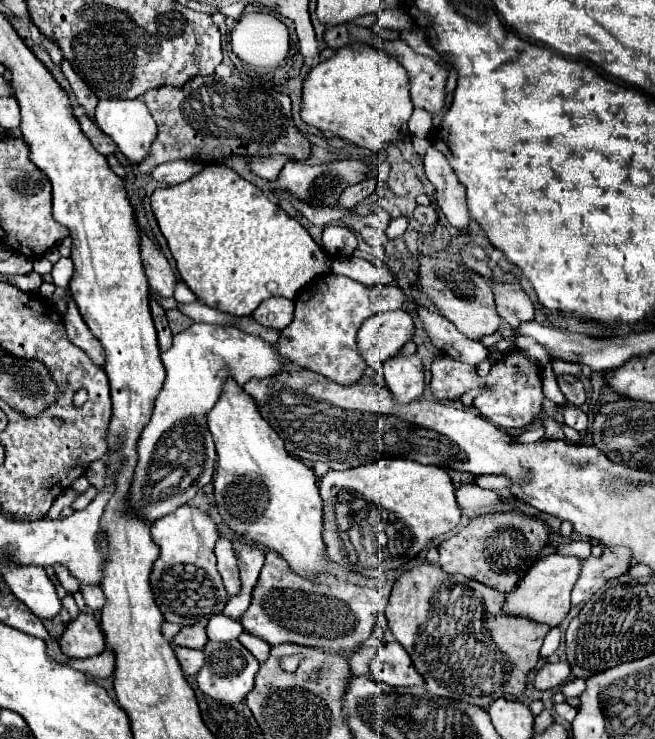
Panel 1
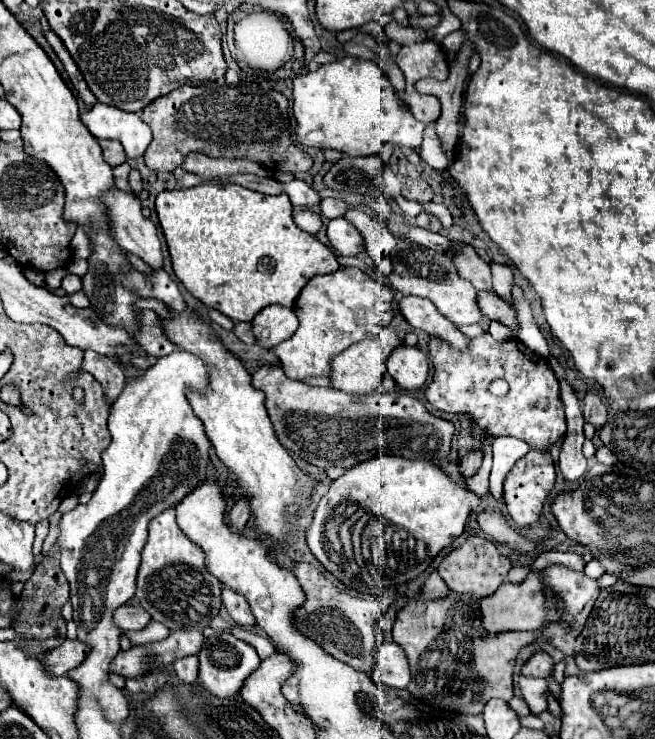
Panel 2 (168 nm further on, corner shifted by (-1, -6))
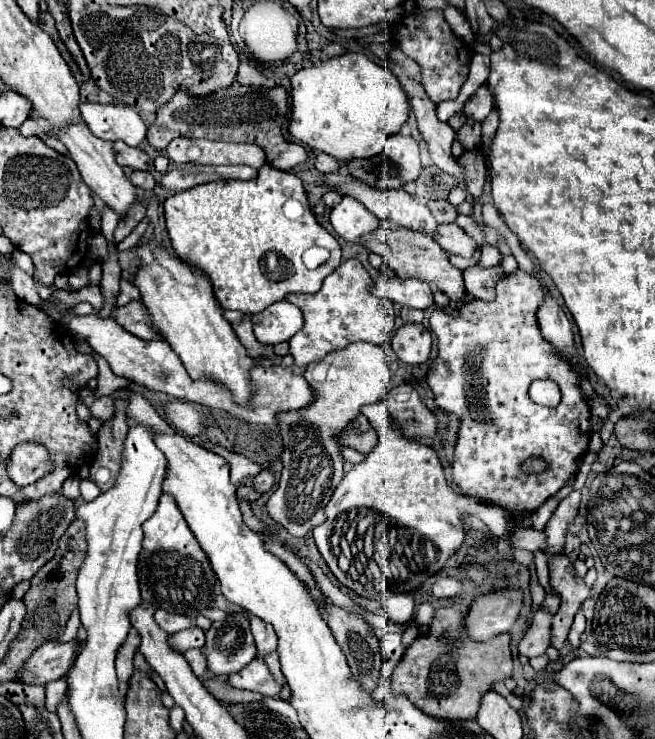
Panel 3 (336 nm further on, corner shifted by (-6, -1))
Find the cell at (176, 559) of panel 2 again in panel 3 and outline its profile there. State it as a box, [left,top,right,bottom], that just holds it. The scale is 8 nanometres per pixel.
[138,493,218,615]

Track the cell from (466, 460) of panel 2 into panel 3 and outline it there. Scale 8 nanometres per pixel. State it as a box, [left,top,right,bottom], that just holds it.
[428,269,592,515]

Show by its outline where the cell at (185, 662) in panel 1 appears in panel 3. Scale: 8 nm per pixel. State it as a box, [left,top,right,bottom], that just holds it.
[184,649,206,677]

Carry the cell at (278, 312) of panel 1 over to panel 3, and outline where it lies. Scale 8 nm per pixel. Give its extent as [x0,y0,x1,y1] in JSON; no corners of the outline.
[252,301,302,345]

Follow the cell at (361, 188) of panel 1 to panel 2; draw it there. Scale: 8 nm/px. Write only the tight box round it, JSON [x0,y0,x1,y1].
[321,198,347,218]

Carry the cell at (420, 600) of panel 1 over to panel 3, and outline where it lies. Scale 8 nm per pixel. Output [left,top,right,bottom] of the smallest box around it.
[390,603,512,719]

